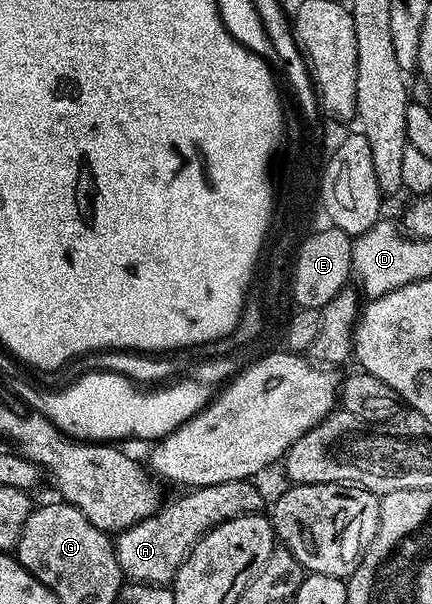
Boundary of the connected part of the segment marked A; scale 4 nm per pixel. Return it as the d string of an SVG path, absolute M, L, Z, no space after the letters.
M230 480L213 486L197 486L181 493L184 495L174 499L169 506L168 503L161 505L156 513L128 530L119 531L114 545L121 574L132 582L146 582L150 586L171 583L180 565L196 547L197 540L209 530L231 518L258 514L265 509L264 498L256 484L252 480Z

